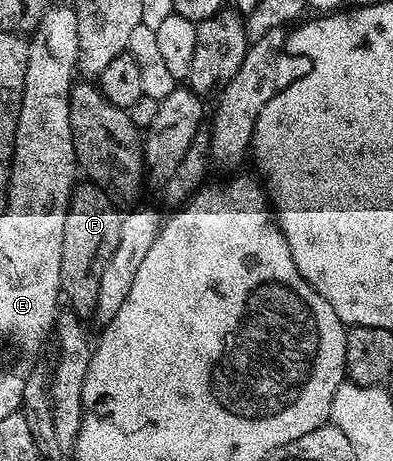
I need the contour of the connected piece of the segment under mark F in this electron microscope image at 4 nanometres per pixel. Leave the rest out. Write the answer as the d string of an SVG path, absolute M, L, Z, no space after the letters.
M83 181L72 190L71 204L67 207L65 217L65 241L61 241L61 291L66 302L67 299L71 302L68 303L70 308L80 317L90 316L94 312L100 292L101 277L104 276L105 267L109 265L110 258L117 250L123 219L118 209L120 210L116 200L102 191L96 183Z

